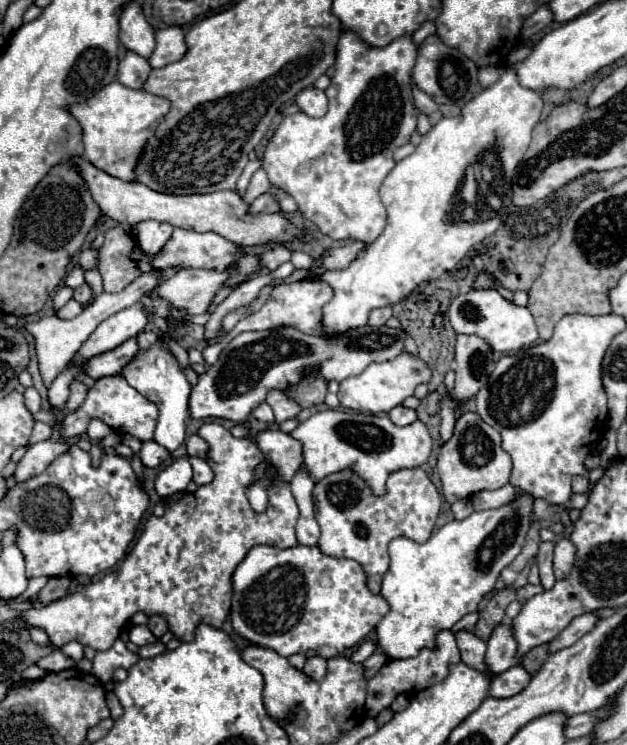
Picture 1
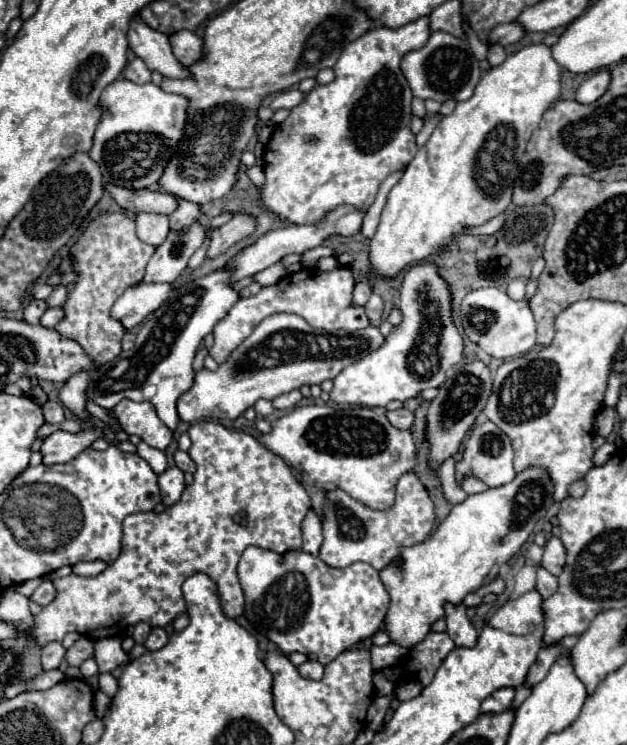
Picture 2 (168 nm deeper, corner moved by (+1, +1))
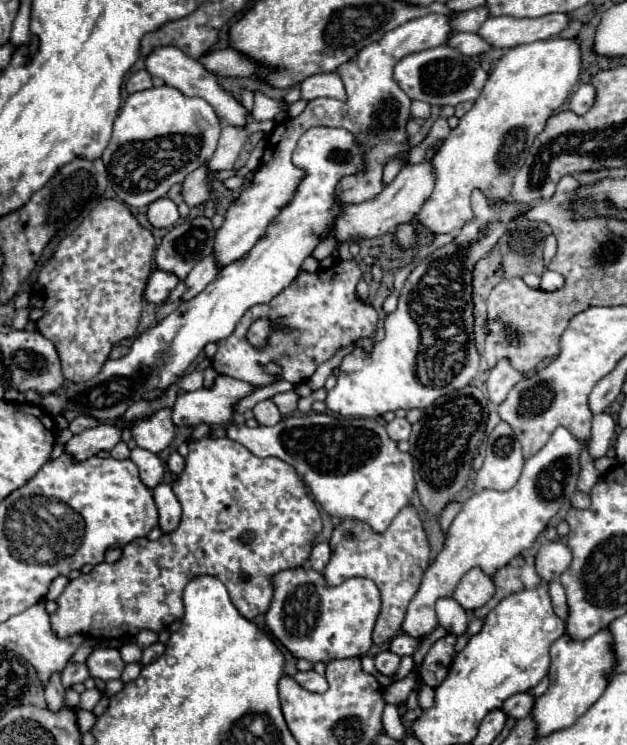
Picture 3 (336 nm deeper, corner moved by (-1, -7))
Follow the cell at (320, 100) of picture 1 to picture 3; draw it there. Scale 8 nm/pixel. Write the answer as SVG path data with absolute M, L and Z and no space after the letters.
M255 93L255 107L253 107L253 117L257 121L265 121L265 119L275 119L279 113L287 111L289 105L285 101L277 101L277 99L269 99L261 93Z

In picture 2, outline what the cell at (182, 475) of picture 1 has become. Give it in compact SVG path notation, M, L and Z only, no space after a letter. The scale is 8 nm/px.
M177 467L165 469L165 471L159 475L159 489L161 489L163 505L165 505L165 507L175 505L175 503L181 499L181 493L183 493L183 489L185 489L183 471L177 469Z

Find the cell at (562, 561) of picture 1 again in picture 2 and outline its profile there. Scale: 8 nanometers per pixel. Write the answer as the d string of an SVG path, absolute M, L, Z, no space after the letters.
M551 537L545 543L545 553L543 553L543 559L541 559L541 567L545 567L553 575L559 575L563 565L565 565L565 547L563 547L559 537Z

